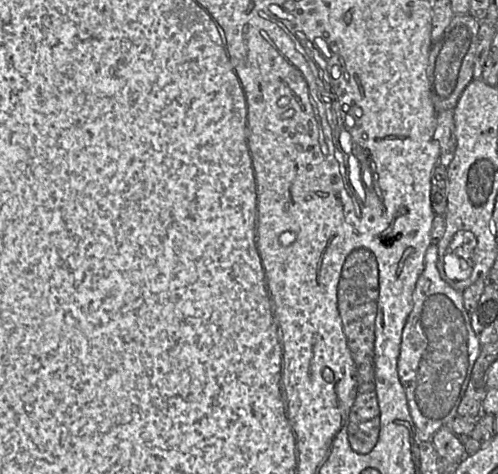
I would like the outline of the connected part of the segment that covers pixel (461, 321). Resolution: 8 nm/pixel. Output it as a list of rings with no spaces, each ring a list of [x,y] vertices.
[[[432,243],[426,251],[425,267],[413,292],[413,308],[403,328],[397,364],[398,376],[421,441],[431,440],[438,429],[450,426],[452,420],[458,416],[458,406],[465,394],[482,346],[472,328],[469,312],[464,307],[462,293],[442,279],[437,261],[438,247]]]

